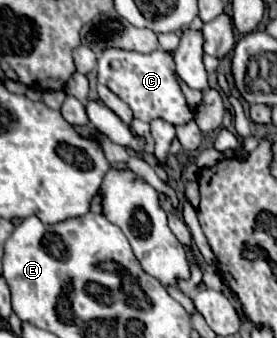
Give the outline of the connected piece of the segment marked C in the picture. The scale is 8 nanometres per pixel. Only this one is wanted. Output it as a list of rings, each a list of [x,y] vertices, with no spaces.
[[[107,48],[99,58],[99,82],[105,84],[113,94],[117,94],[129,108],[133,110],[133,116],[139,120],[151,120],[151,118],[163,118],[171,124],[185,124],[193,118],[193,112],[189,110],[183,92],[175,80],[175,66],[173,58],[163,52],[155,50],[151,54],[133,54],[119,48]]]

